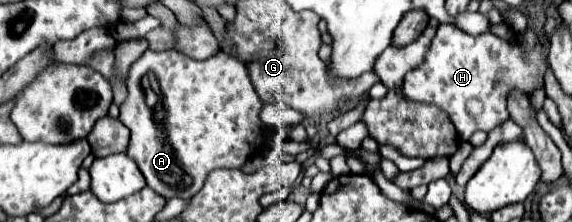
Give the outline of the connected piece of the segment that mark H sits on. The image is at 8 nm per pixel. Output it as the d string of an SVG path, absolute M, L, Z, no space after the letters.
M439 25L437 35L433 37L429 51L425 53L425 59L419 67L409 71L403 79L403 95L417 103L433 103L437 107L443 107L451 121L457 127L457 133L461 139L469 139L475 131L491 131L503 121L509 119L507 111L507 95L515 91L523 91L525 95L531 95L537 89L543 89L543 77L549 67L547 53L541 47L539 41L535 41L531 51L525 51L525 41L515 37L513 41L501 39L493 33L481 33L481 35L469 35L455 25Z

